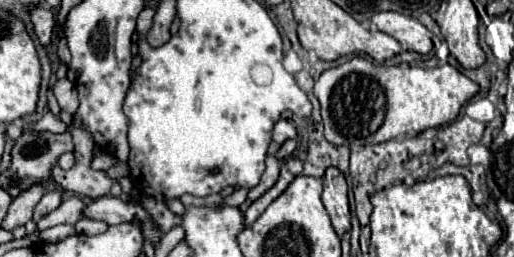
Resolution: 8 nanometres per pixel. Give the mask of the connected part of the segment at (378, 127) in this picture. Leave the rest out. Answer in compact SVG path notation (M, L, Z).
M355 54L351 60L325 70L315 82L321 102L325 136L331 144L379 144L427 128L439 128L457 118L461 106L479 92L479 86L453 66L375 66Z

